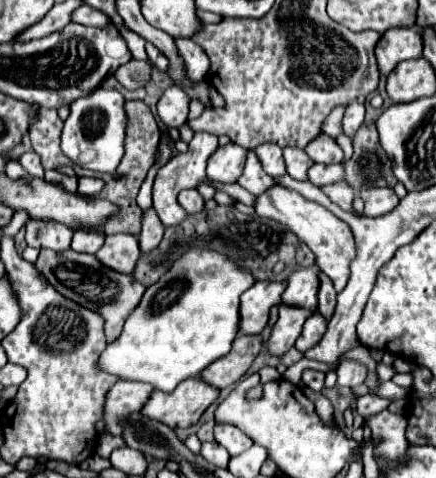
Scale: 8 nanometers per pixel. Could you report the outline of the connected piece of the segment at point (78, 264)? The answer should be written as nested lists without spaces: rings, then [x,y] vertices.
[[[41,250],[39,260],[35,262],[37,270],[43,274],[43,278],[65,298],[87,306],[89,310],[95,310],[97,314],[101,314],[101,318],[105,320],[105,338],[107,344],[115,342],[123,330],[125,318],[129,312],[133,312],[133,306],[137,306],[137,302],[141,302],[143,294],[145,294],[145,286],[141,282],[137,282],[131,274],[121,274],[117,270],[109,270],[107,266],[103,266],[97,256],[91,254],[79,254],[73,250],[65,250],[65,252],[55,252],[55,250]]]

